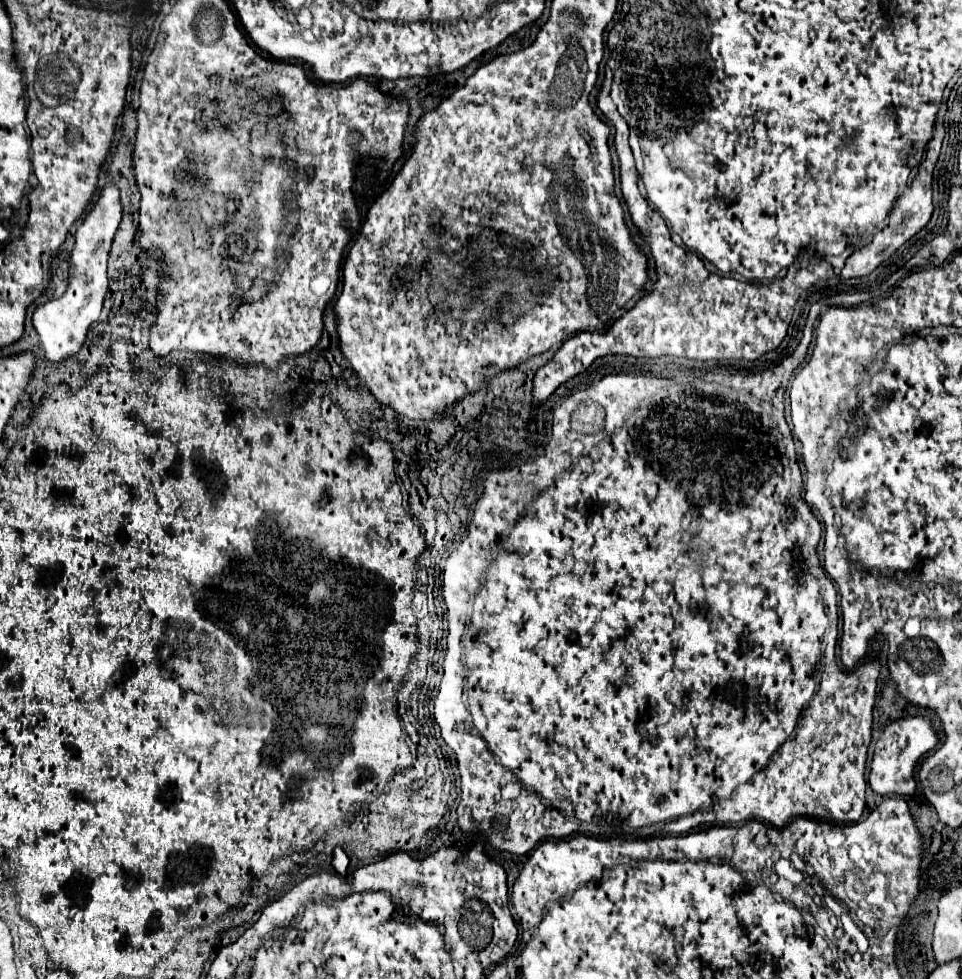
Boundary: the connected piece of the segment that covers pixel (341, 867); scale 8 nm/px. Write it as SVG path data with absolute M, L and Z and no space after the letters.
M336 847L336 849L334 849L332 867L334 867L336 871L348 871L348 863L350 863L350 859L348 859L348 855L342 851L342 847Z

